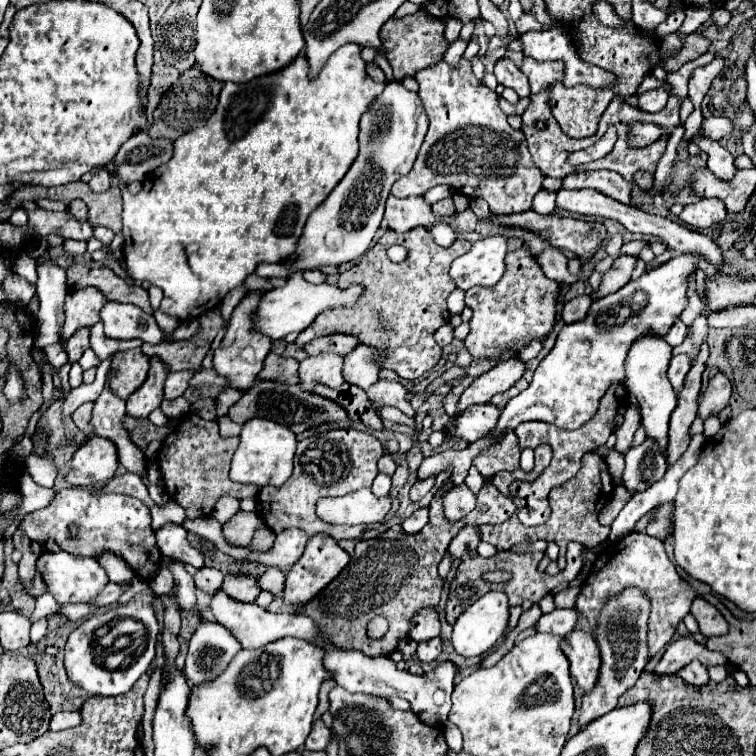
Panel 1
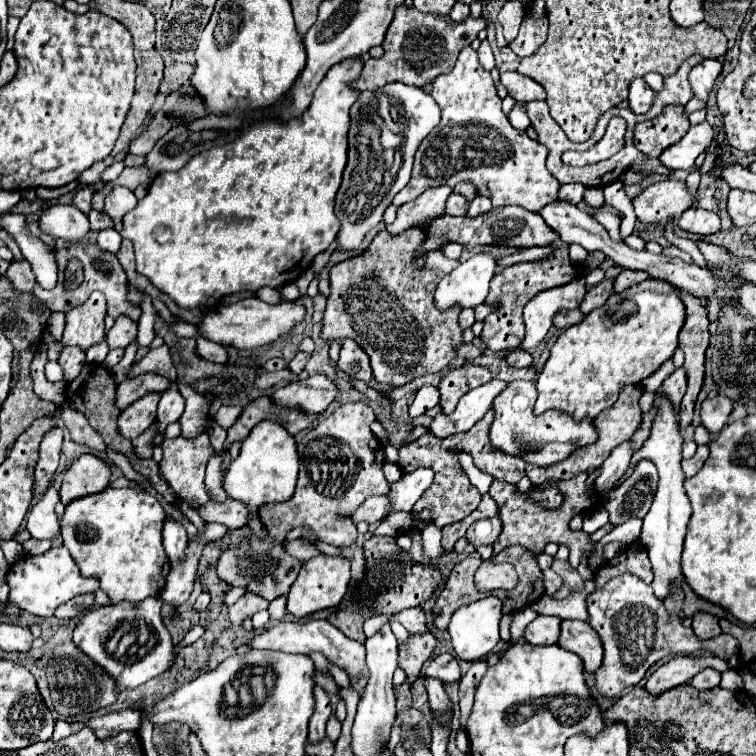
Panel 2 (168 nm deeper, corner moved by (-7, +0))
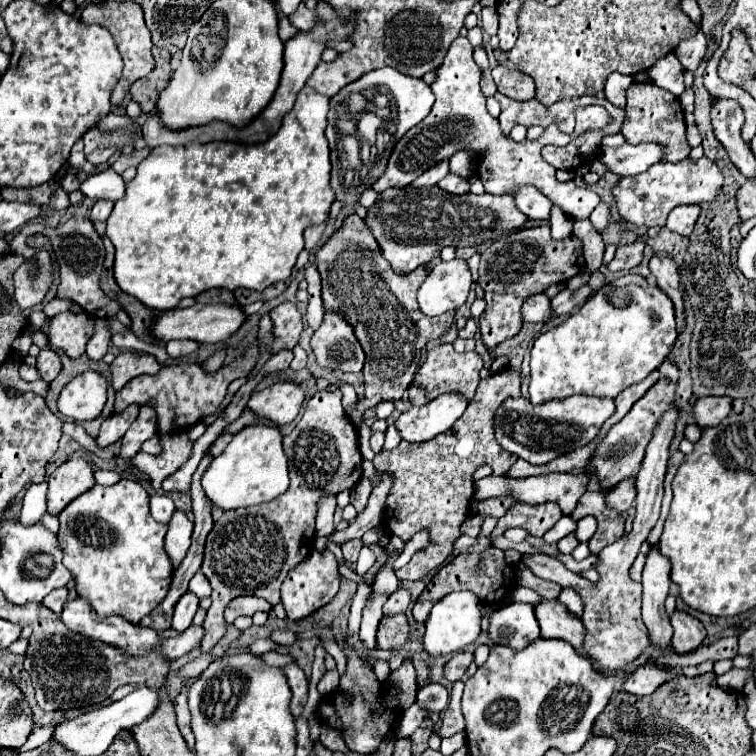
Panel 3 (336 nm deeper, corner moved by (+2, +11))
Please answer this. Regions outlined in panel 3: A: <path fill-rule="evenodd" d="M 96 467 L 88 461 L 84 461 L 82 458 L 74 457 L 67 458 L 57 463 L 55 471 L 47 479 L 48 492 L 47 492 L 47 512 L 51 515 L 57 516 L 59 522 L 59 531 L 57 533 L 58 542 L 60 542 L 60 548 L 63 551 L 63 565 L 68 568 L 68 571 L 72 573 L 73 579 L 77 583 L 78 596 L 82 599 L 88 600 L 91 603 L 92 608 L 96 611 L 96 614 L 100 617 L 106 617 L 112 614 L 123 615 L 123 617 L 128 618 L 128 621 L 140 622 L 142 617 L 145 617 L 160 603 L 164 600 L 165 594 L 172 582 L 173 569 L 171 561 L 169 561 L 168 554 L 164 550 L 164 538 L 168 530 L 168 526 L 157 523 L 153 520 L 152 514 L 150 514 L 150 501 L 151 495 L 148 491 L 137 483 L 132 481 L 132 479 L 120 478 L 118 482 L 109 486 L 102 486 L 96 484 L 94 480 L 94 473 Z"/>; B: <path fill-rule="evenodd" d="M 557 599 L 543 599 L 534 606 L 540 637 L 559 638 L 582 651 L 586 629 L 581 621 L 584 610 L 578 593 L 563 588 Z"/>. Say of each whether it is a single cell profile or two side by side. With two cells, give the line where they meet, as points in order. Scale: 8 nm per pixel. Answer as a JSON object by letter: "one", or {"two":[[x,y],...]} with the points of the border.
{"A":{"two":[[95,484],[76,496],[56,515]]},"B":{"two":[[556,599],[568,609],[580,617]]}}

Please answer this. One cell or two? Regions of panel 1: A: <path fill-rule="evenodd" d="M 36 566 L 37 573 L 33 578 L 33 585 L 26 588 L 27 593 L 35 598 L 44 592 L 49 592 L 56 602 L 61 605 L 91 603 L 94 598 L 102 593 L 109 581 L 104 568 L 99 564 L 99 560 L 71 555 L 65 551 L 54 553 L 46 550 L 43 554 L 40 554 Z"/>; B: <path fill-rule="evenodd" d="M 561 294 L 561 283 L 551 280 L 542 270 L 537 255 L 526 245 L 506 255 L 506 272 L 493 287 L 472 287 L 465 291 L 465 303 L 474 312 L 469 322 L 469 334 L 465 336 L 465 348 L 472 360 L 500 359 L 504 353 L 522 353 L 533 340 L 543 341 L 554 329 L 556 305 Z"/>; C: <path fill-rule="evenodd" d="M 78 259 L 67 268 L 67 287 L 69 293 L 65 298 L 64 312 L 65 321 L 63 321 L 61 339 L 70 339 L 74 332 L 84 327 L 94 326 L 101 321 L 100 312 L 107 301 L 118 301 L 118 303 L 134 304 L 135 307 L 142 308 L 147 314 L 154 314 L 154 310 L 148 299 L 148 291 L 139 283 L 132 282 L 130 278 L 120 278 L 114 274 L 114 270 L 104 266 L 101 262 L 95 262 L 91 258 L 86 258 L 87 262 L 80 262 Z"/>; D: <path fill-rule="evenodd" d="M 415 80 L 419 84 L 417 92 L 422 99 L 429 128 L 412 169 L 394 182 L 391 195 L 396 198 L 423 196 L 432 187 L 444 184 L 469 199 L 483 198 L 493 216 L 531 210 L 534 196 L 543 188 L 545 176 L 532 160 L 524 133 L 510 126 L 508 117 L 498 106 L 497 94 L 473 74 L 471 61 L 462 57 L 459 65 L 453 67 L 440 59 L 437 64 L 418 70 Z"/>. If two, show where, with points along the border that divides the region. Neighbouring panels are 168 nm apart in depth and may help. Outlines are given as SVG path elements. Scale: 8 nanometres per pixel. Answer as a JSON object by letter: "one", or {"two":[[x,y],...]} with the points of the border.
{"A":"one","B":"one","C":{"two":[[69,291],[74,288],[92,286],[107,300]]},"D":"one"}

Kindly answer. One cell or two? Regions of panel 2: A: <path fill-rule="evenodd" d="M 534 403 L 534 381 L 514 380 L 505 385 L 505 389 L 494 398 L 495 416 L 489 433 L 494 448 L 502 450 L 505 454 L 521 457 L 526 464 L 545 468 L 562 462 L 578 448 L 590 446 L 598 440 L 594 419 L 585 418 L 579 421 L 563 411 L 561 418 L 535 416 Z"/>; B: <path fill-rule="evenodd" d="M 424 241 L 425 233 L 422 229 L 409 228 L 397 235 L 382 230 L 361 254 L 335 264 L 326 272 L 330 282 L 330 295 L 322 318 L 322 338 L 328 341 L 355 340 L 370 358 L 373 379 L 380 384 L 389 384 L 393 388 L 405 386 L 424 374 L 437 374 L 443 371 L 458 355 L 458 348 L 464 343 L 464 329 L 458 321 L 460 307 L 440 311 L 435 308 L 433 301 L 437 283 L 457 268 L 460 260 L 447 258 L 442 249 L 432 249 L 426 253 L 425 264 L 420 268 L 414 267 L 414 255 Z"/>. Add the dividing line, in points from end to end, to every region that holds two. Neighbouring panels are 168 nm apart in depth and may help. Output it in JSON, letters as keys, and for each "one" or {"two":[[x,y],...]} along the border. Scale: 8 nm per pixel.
{"A":"one","B":"one"}

